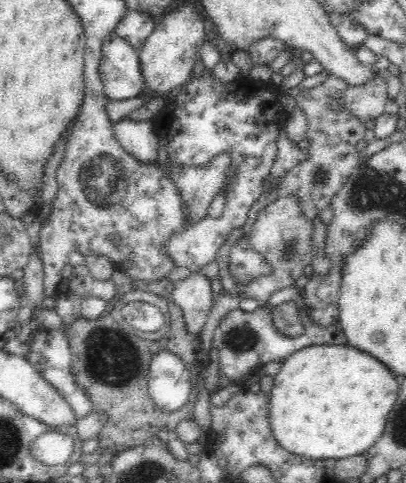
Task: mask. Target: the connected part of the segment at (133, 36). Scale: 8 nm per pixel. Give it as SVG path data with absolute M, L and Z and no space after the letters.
M127 9L114 33L128 41L135 49L139 49L154 30L156 20L150 14Z

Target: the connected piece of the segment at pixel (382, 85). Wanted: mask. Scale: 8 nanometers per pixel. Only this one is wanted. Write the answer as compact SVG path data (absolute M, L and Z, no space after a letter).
M376 77L364 84L349 86L342 92L342 99L348 110L367 123L385 112L389 99L386 80Z

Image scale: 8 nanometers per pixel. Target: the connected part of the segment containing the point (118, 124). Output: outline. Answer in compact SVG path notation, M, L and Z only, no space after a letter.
M124 117L113 123L113 131L120 146L135 159L146 163L156 163L158 156L158 135L153 121L139 121Z

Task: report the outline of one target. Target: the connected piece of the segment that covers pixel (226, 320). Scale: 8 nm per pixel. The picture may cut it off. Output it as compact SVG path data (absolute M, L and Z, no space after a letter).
M270 300L266 308L254 305L249 312L236 308L227 313L214 329L212 336L212 349L218 350L219 370L228 380L238 380L246 374L257 373L266 362L283 361L293 352L302 348L318 344L347 345L347 339L342 331L339 321L333 322L332 326L319 326L312 320L306 322L306 330L301 336L290 337L281 334L272 322L274 306L288 302L288 300Z

